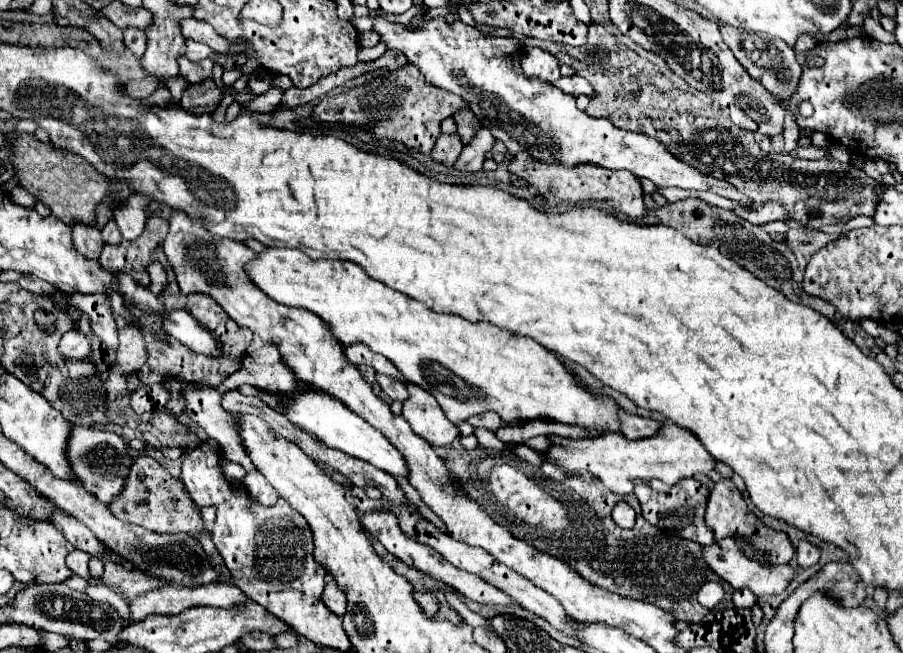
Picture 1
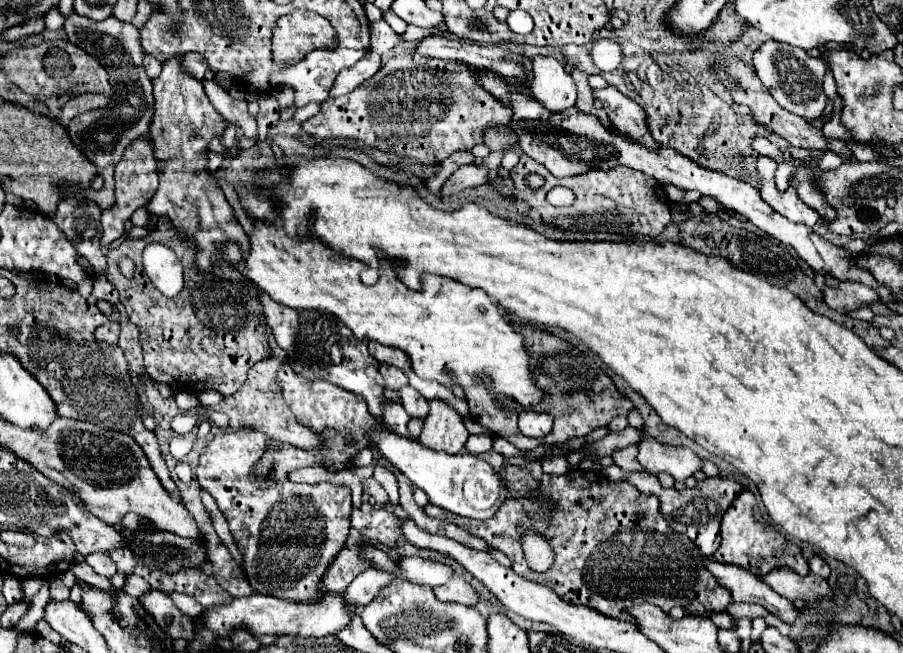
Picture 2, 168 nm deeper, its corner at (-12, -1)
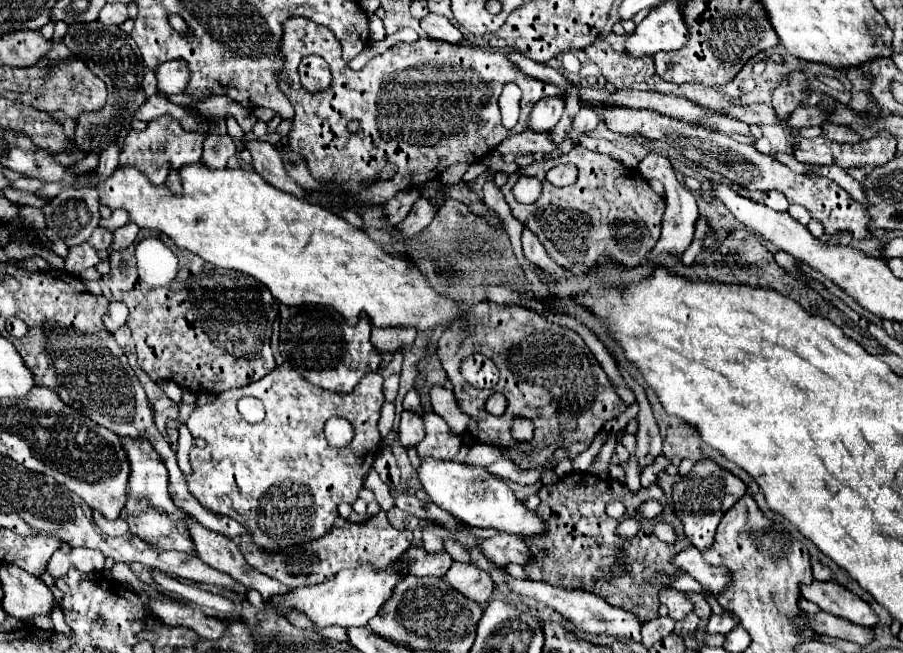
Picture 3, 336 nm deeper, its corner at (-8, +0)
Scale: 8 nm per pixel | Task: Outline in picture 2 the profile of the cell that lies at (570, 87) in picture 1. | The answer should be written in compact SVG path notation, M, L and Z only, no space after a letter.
M612 86L592 90L592 98L600 100L604 108L610 112L612 128L622 130L626 136L634 140L644 140L644 144L650 144L650 148L658 148L652 136L648 136L648 126L644 124L644 112L636 108L636 102L632 102Z

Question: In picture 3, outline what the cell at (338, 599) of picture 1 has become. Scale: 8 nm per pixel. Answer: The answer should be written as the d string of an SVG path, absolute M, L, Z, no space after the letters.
M410 547L410 551L404 553L402 559L410 559L408 575L416 575L416 577L424 577L424 575L444 577L454 561L446 551L428 553L426 549L416 549L416 547Z

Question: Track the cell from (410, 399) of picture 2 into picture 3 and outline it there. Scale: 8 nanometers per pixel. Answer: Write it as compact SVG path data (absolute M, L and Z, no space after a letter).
M404 411L402 419L400 419L398 433L400 433L400 445L404 449L416 447L424 439L424 421L422 421L422 417L418 417L416 413Z

